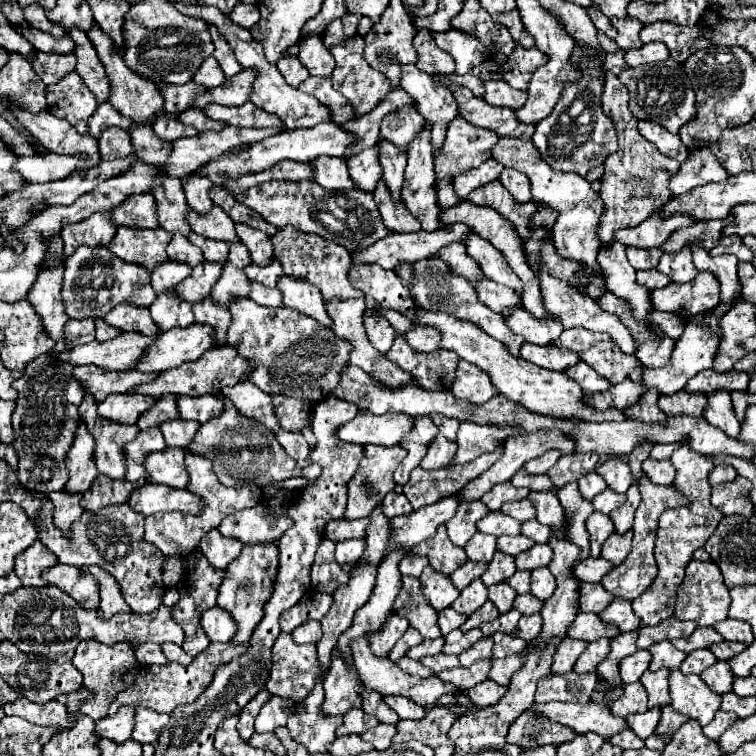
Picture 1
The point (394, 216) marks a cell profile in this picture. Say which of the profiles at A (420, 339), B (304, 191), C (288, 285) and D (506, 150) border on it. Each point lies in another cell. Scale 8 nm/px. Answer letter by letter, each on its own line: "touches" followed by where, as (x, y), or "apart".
A: apart
B: touches (379, 213)
C: apart
D: apart

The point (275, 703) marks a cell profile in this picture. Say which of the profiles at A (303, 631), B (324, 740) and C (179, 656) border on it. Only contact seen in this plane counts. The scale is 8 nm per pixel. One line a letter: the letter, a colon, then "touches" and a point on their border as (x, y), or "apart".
A: apart
B: touches (292, 714)
C: apart

